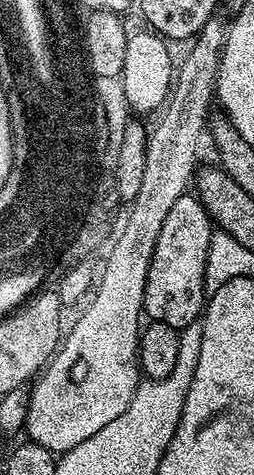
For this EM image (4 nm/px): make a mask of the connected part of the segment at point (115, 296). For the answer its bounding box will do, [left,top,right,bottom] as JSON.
[24,17,229,453]

